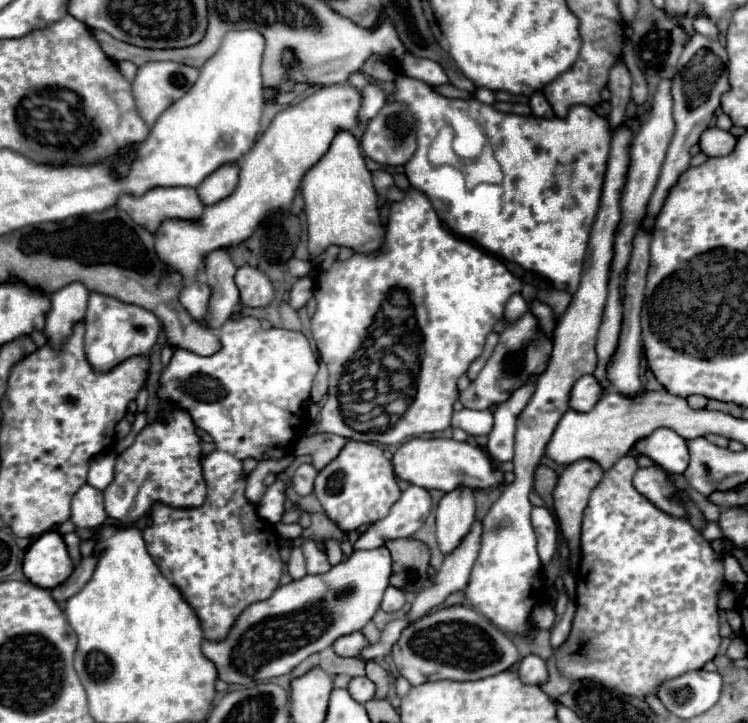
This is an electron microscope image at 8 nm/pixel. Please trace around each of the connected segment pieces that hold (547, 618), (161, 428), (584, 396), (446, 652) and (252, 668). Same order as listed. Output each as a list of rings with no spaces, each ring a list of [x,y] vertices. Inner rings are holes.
[[[549,604],[537,606],[537,608],[533,610],[533,620],[535,620],[535,624],[537,624],[539,628],[551,630],[551,626],[555,624],[555,610],[553,610],[553,606],[549,606]]]
[[[165,406],[161,414],[147,424],[135,438],[135,442],[117,456],[115,464],[115,480],[103,490],[105,496],[105,512],[111,520],[115,520],[119,526],[131,526],[135,524],[143,514],[147,514],[153,504],[161,502],[171,508],[197,508],[205,502],[205,480],[203,480],[203,468],[201,468],[201,440],[195,432],[195,424],[187,410]]]
[[[583,376],[575,382],[571,390],[569,406],[573,410],[591,410],[601,400],[603,394],[605,394],[605,388],[595,376]]]
[[[455,604],[441,608],[405,628],[397,646],[393,646],[393,660],[397,670],[417,686],[431,680],[481,680],[509,670],[519,662],[519,652],[513,640],[493,626],[483,614]]]
[[[385,546],[375,548],[375,550],[355,550],[351,554],[351,558],[333,566],[329,572],[315,574],[315,576],[307,574],[301,580],[293,580],[285,586],[279,586],[267,600],[261,600],[261,602],[247,606],[239,614],[235,624],[231,626],[225,640],[221,640],[221,642],[203,640],[201,650],[217,666],[219,678],[229,682],[229,684],[245,686],[245,684],[253,684],[253,682],[261,682],[261,680],[289,674],[307,656],[325,650],[339,636],[361,630],[377,612],[377,608],[383,600],[383,592],[389,586],[391,572],[393,572],[391,552]]]

